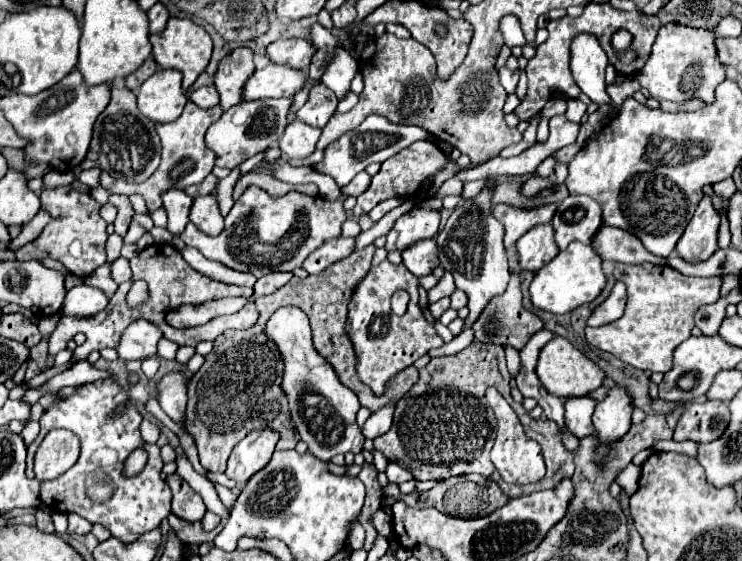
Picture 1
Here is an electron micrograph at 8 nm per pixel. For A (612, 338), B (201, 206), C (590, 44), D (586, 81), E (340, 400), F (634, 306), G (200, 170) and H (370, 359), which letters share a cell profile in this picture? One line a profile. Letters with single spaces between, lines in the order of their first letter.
A F
B
C D
E
G
H

